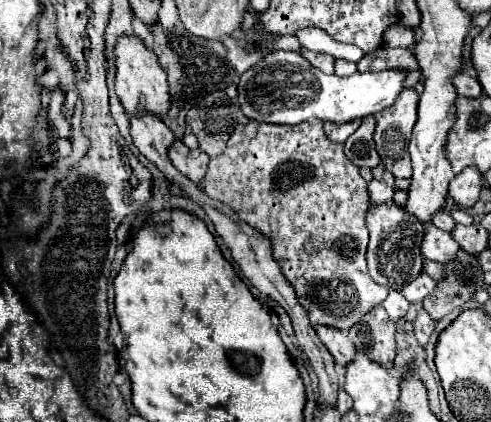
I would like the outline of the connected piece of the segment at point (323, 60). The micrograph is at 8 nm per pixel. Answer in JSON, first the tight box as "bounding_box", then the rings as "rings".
{"bounding_box":[300,48,334,74],"rings":[[[302,48],[300,54],[302,54],[312,66],[316,66],[318,70],[322,70],[324,74],[334,74],[334,58],[332,58],[330,54],[312,52],[312,50],[306,50],[306,48]]]}

